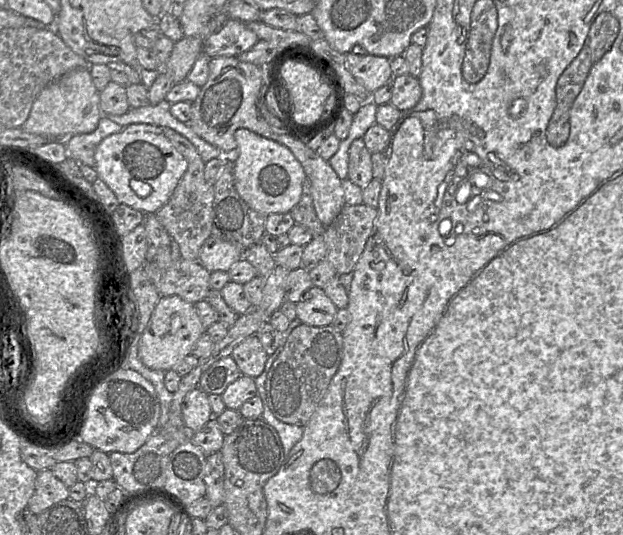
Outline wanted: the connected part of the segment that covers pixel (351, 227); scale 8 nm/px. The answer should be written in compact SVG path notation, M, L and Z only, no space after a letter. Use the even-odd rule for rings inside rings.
M364 203L345 204L334 220L326 226L323 239L326 259L338 275L353 272L377 219L377 209Z

